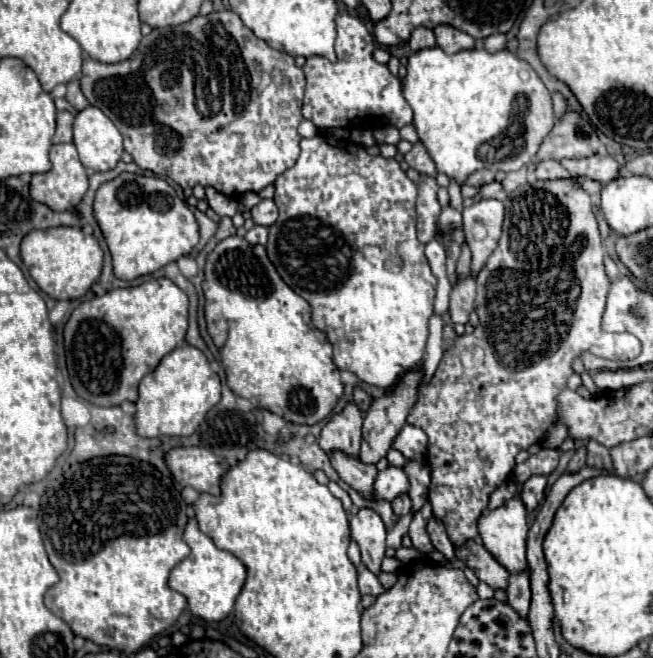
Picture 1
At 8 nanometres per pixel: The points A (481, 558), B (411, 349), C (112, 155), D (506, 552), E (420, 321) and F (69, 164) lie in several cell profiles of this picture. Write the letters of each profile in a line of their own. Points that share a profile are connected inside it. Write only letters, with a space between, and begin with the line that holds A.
A
B E
C
D
F

